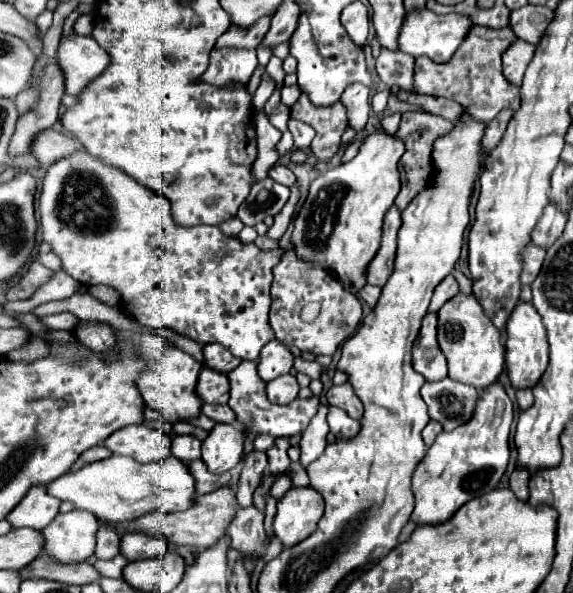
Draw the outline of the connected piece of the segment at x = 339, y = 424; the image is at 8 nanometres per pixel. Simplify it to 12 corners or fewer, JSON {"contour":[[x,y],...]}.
{"contour":[[329,406],[327,422],[335,438],[355,436],[359,426],[349,428],[347,414]]}

